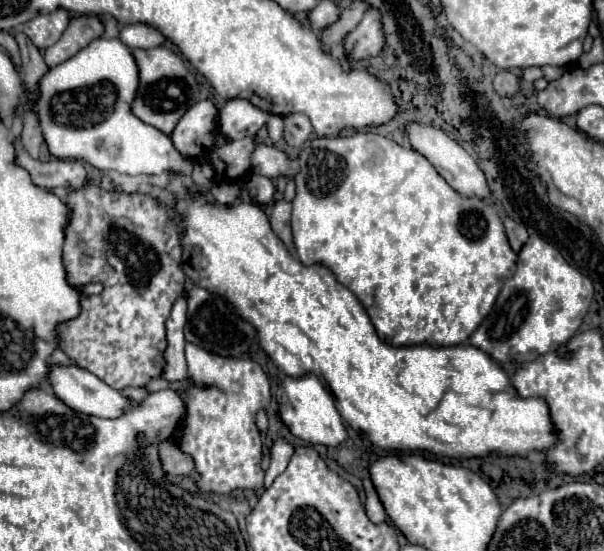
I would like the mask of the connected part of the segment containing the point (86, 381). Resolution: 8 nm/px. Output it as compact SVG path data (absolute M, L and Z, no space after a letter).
M54 366L50 376L48 376L56 396L70 406L72 410L86 414L86 416L98 416L98 418L118 418L126 412L130 400L126 396L122 396L120 390L114 390L112 386L108 386L106 382L102 382L100 378L96 378L94 374L90 374L88 370L74 366Z

